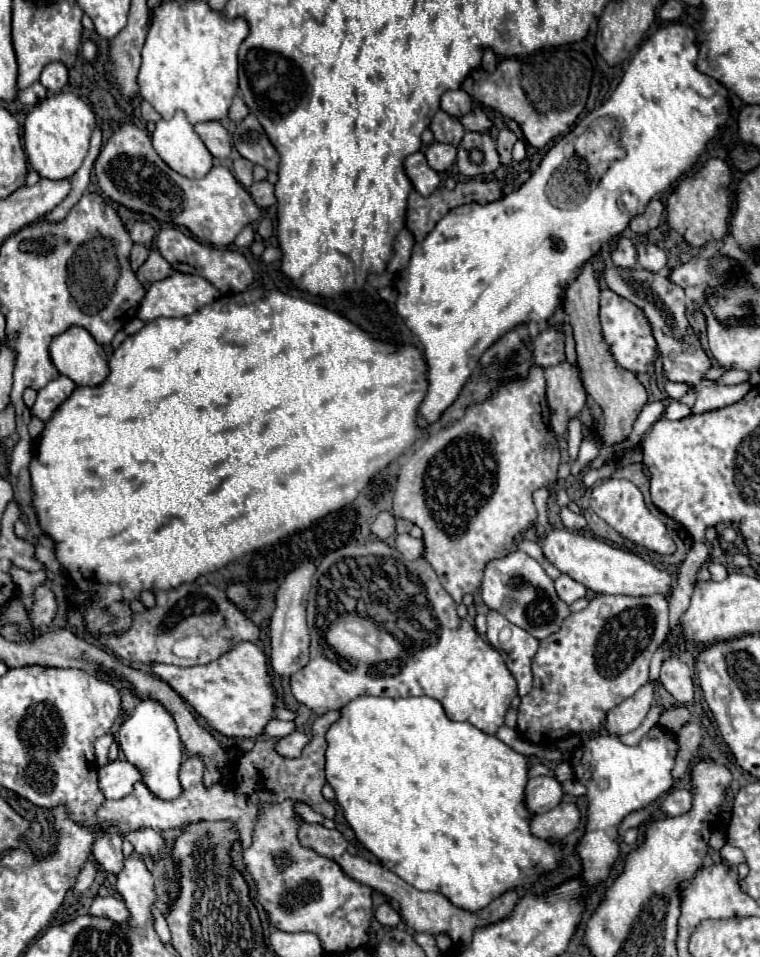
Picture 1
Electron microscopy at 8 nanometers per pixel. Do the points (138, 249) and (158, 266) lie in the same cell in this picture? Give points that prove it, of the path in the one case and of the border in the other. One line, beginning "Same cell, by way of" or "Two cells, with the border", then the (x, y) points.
Two cells, with the border (136, 271), (143, 265), (143, 262), (145, 262), (145, 260), (147, 260), (147, 258), (149, 257), (151, 248)

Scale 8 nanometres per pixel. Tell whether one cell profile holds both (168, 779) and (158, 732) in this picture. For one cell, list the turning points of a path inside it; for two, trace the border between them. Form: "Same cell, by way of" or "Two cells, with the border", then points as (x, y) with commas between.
Same cell, by way of (162, 754)

